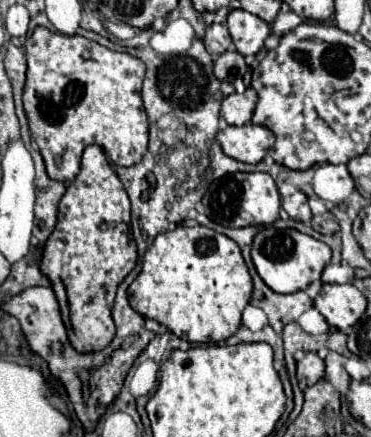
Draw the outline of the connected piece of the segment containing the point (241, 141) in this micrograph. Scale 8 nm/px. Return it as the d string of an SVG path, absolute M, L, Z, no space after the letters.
M248 122L244 126L226 126L218 132L216 140L226 156L246 164L258 164L274 144L274 134L264 126Z

